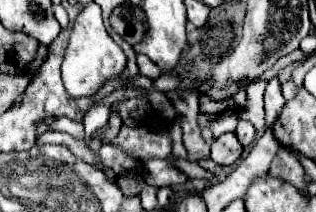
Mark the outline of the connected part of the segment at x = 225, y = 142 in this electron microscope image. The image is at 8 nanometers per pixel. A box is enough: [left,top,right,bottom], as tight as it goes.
[211,132,243,166]

